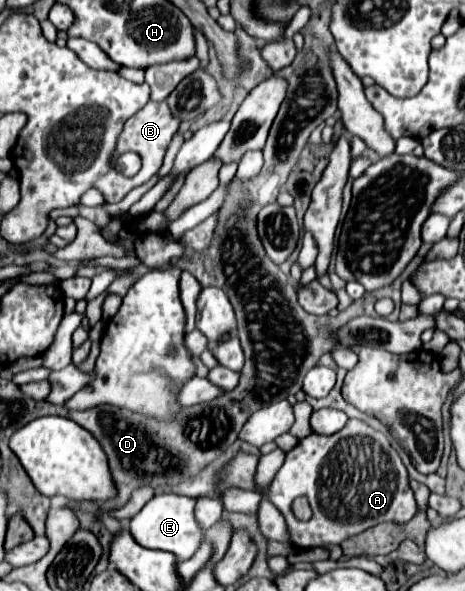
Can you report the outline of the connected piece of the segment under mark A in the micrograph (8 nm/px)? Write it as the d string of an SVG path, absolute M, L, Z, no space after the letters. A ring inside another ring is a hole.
M349 419L347 425L333 433L333 435L319 435L311 433L309 437L301 439L297 447L293 447L285 455L285 463L281 469L275 473L273 481L265 489L265 497L283 513L287 531L289 531L289 541L297 549L315 549L315 547L325 547L325 545L339 545L341 541L377 525L391 521L395 525L405 525L415 513L415 497L409 487L409 475L405 465L401 463L397 451L389 445L387 437L369 425L365 425L359 419ZM305 495L311 503L313 517L309 521L297 521L291 503L295 497Z

